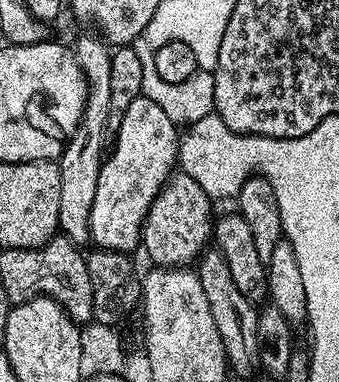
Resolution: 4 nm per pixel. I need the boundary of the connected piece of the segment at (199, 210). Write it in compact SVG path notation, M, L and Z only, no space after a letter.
M180 169L174 170L165 186L151 201L151 209L141 227L140 246L145 247L149 259L157 267L185 267L196 264L210 246L215 222L214 200L203 188Z

